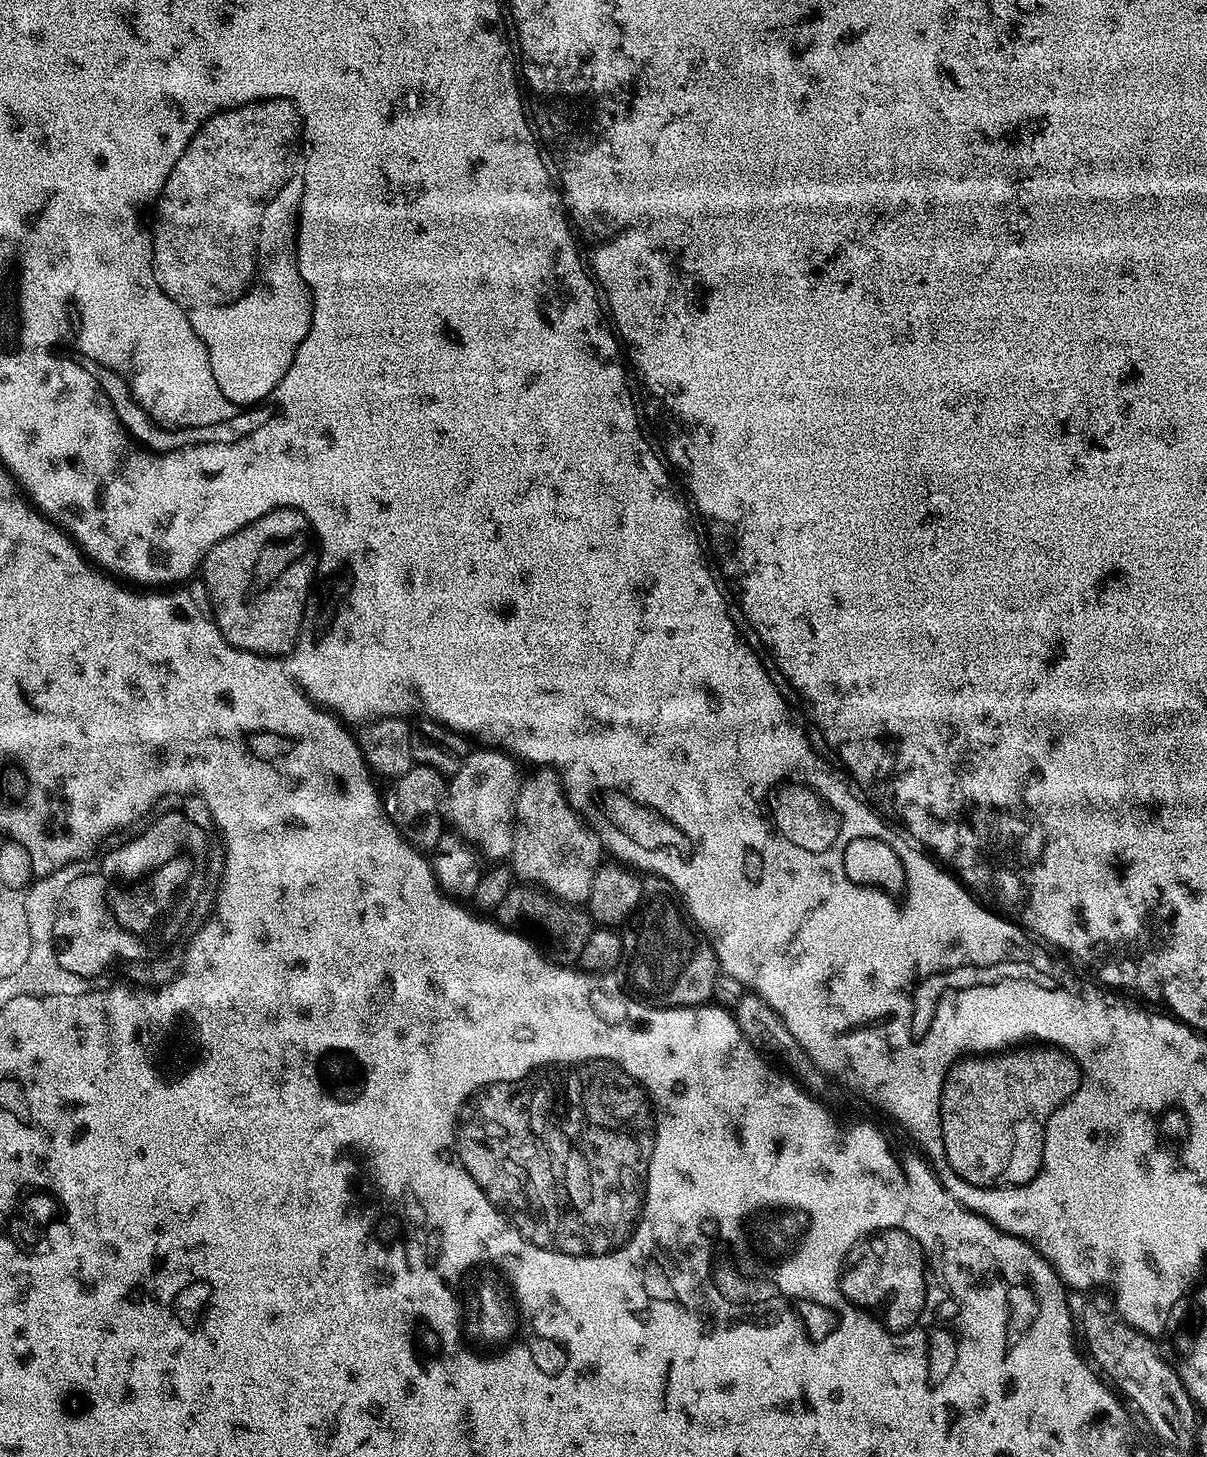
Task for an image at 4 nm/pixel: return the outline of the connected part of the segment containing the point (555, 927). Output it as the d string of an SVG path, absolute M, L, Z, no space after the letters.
M527 882L513 883L510 894L502 898L502 902L494 910L496 923L505 928L519 929L519 924L533 924L541 928L566 955L579 958L582 949L590 938L594 927L592 915L579 904L568 904L564 900L557 900L551 892Z

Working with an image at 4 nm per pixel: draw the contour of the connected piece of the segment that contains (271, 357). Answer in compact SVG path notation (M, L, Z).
M292 174L276 191L274 198L270 198L256 235L256 271L247 293L239 296L232 304L223 304L217 308L194 308L187 313L191 335L195 339L197 336L204 343L204 352L208 355L207 371L212 373L212 380L220 395L229 404L255 406L267 400L274 386L282 382L290 362L294 362L298 346L310 330L312 294L308 291L296 261L296 234L303 193L303 175Z

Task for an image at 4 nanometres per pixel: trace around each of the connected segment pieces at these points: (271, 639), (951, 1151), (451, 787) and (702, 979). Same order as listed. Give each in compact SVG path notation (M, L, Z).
M293 508L274 510L214 545L204 556L202 573L204 572L204 588L208 591L209 602L212 603L210 615L226 642L244 652L256 652L260 656L280 658L291 653L300 636L304 606L314 584L317 559L313 541L310 539L308 520Z
M1036 1046L1033 1052L1016 1052L1020 1050L1012 1050L1007 1054L988 1054L983 1058L964 1058L959 1062L953 1064L952 1069L948 1072L948 1077L944 1080L944 1089L942 1090L942 1098L940 1099L940 1117L942 1118L942 1142L944 1143L944 1159L948 1161L949 1166L954 1170L956 1179L964 1180L969 1186L973 1188L1017 1188L1019 1184L1029 1184L1030 1181L1040 1173L1040 1163L1044 1157L1044 1128L1048 1124L1048 1119L1054 1114L1054 1110L1058 1110L1064 1105L1067 1100L1080 1089L1080 1082L1082 1079L1082 1073L1080 1067L1077 1066L1076 1061L1068 1055L1067 1052L1055 1047L1055 1046Z
M487 746L481 747L479 750L481 752L469 751L466 762L462 762L459 770L451 773L450 779L447 781L446 820L465 840L472 841L487 859L489 856L489 861L504 862L511 857L512 847L514 846L516 799L520 793L522 783L519 768L521 765L518 763L517 757L511 756L507 752L501 752Z
M652 883L656 884L645 887L640 905L622 928L628 980L657 1008L694 1008L709 1003L716 977L721 975L712 943L697 928L680 897L667 884Z

